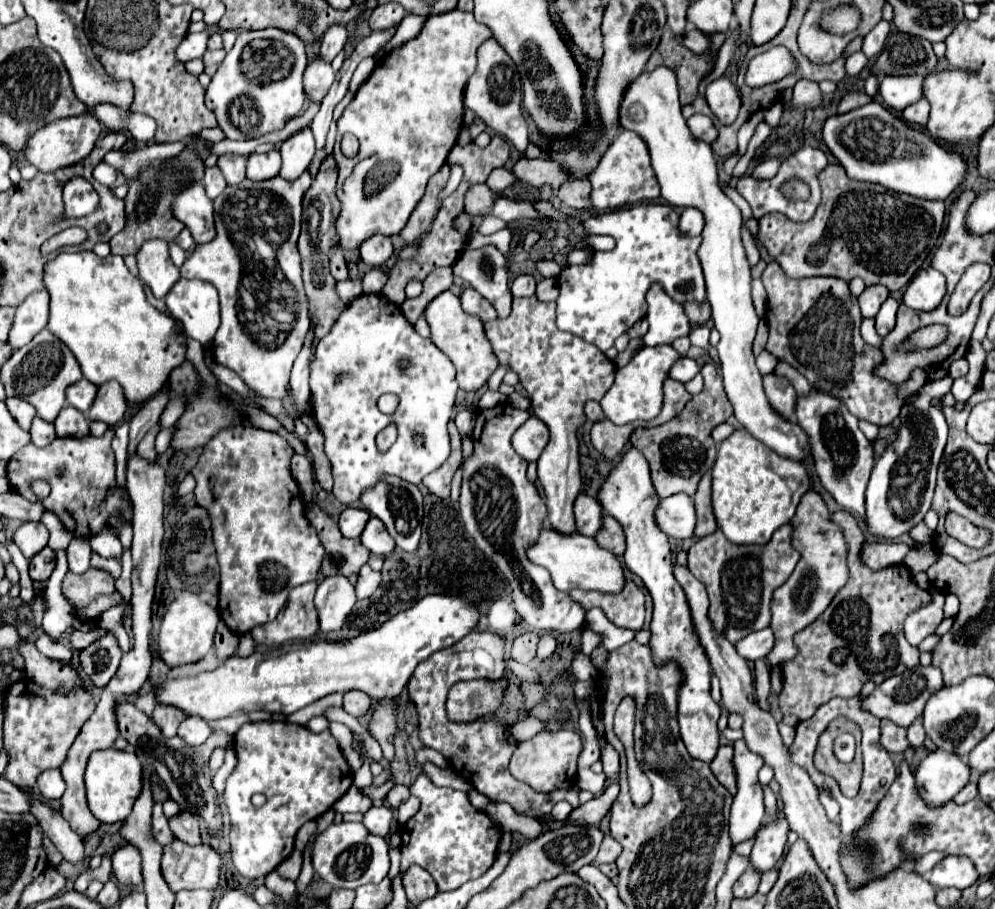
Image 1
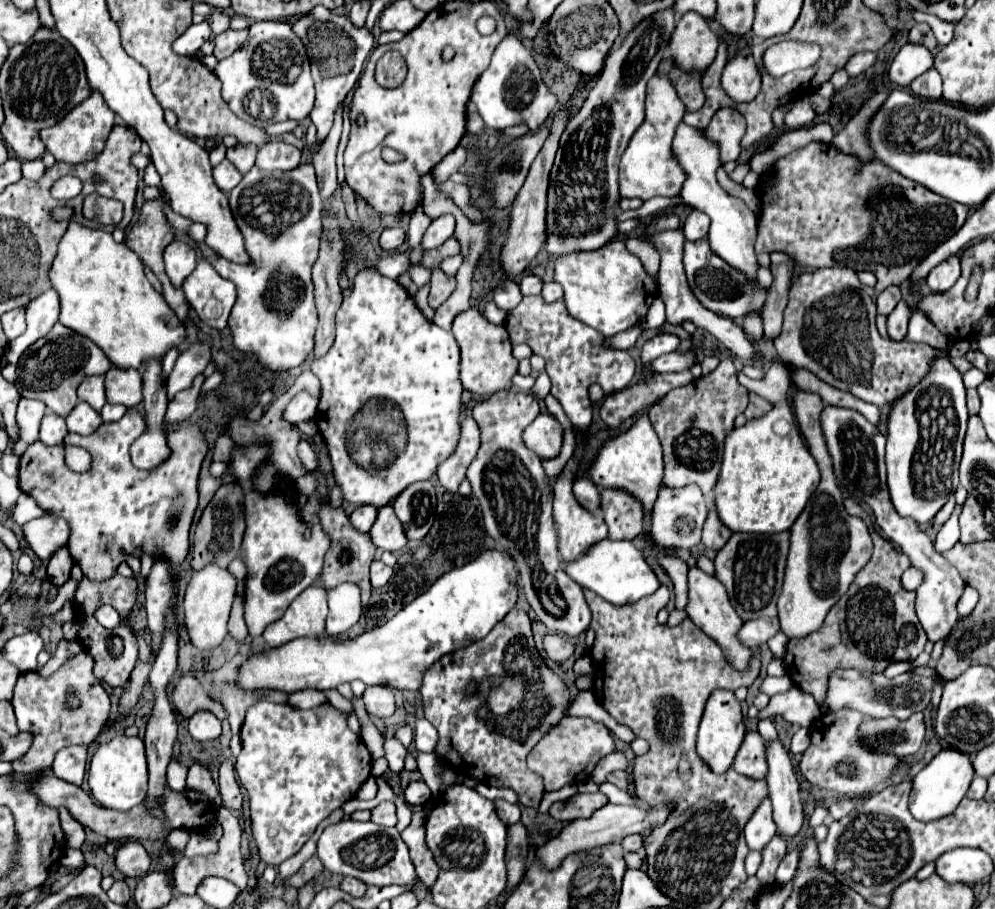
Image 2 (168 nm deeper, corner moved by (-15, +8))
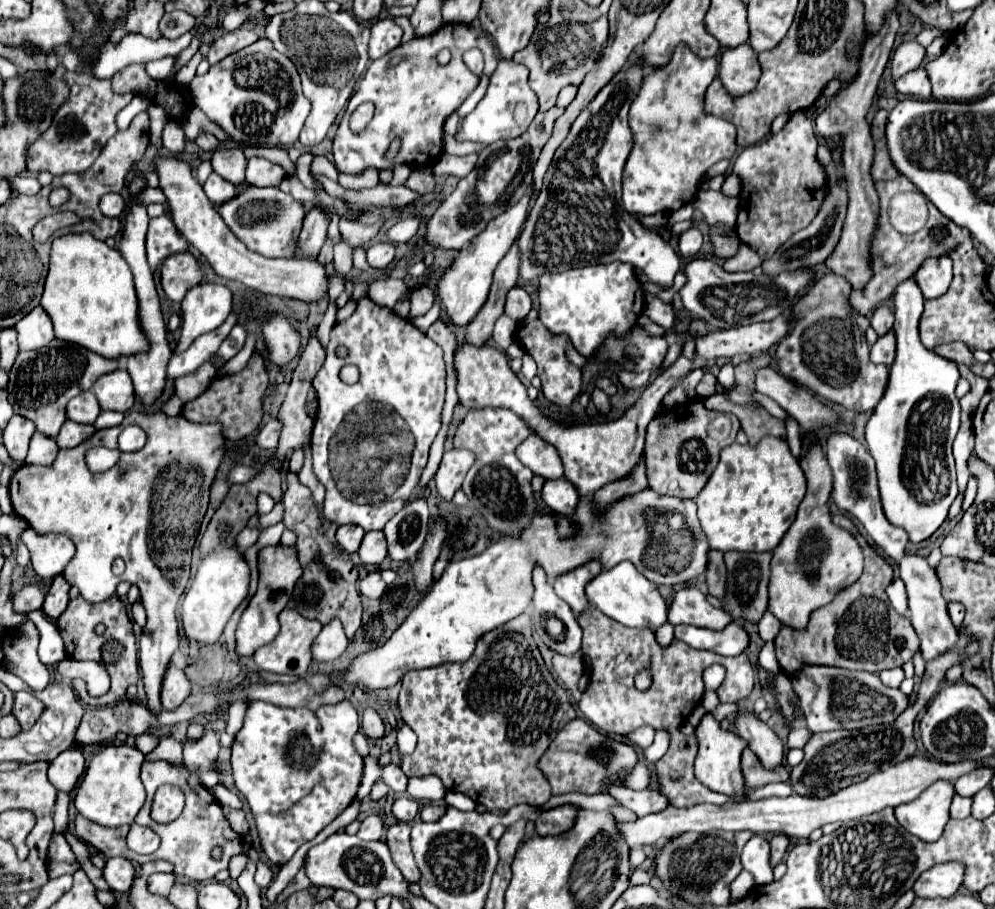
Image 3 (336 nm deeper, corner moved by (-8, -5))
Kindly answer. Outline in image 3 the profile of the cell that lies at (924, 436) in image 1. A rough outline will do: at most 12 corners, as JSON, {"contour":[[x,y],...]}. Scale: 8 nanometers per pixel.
{"contour":[[915,276],[865,438],[887,520],[923,542],[959,494],[955,362],[929,352]]}

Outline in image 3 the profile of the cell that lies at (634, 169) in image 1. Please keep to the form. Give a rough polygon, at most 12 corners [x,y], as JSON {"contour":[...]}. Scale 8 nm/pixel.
{"contour":[[677,46],[631,104],[631,214],[675,212],[737,150],[703,112],[715,58]]}

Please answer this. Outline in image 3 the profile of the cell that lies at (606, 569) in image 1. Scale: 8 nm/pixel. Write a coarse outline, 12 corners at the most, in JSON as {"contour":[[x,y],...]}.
{"contour":[[631,562],[601,570],[585,594],[615,622],[657,630],[665,600]]}

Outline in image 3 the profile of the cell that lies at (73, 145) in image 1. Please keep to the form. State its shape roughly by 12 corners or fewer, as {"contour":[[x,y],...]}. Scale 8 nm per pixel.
{"contour":[[67,72],[69,100],[27,152],[33,172],[87,170],[133,100]]}

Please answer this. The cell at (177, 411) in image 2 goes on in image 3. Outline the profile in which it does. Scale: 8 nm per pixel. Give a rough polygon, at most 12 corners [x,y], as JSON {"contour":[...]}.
{"contour":[[211,362],[195,374],[175,380],[183,404],[209,388],[217,374]]}

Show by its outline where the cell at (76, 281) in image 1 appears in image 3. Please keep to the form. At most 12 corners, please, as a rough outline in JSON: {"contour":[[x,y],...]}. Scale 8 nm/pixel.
{"contour":[[89,232],[53,240],[41,306],[103,358],[149,350],[133,274]]}

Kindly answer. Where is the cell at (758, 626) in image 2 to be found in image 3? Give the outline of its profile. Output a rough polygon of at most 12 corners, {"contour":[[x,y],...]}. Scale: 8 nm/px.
{"contour":[[737,622],[719,632],[675,626],[675,638],[721,656],[741,654],[749,632]]}

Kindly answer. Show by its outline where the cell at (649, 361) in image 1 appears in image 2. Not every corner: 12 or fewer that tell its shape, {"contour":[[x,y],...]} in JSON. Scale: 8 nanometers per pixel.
{"contour":[[658,333],[642,349],[642,363],[676,351],[680,339],[672,333]]}

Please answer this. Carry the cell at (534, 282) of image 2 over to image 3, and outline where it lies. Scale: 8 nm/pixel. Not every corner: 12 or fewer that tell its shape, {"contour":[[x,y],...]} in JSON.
{"contour":[[511,288],[505,314],[523,320],[531,298],[523,288]]}

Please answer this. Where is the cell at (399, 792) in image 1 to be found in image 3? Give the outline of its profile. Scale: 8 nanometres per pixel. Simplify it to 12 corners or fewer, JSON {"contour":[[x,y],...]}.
{"contour":[[397,798],[393,816],[411,822],[419,812],[413,798]]}

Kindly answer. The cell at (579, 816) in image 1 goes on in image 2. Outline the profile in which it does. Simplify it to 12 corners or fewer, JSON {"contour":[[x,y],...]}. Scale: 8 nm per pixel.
{"contour":[[576,793],[554,803],[550,815],[570,823],[590,817],[608,799],[598,793]]}

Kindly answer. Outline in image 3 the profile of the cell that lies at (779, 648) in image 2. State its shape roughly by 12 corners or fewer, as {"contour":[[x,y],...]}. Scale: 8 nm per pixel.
{"contour":[[771,612],[759,622],[763,642],[773,642],[781,630],[779,620]]}

